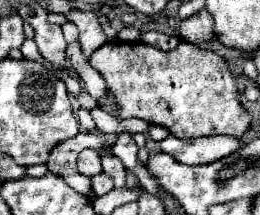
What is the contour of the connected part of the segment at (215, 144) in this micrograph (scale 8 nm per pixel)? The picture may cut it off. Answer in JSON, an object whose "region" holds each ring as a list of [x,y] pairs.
{"region":[[[172,134],[160,140],[160,144],[160,152],[166,152],[180,164],[188,166],[210,164],[214,160],[220,160],[222,156],[228,156],[230,152],[236,152],[242,146],[236,138],[230,136],[202,136],[198,140],[178,140]]]}

